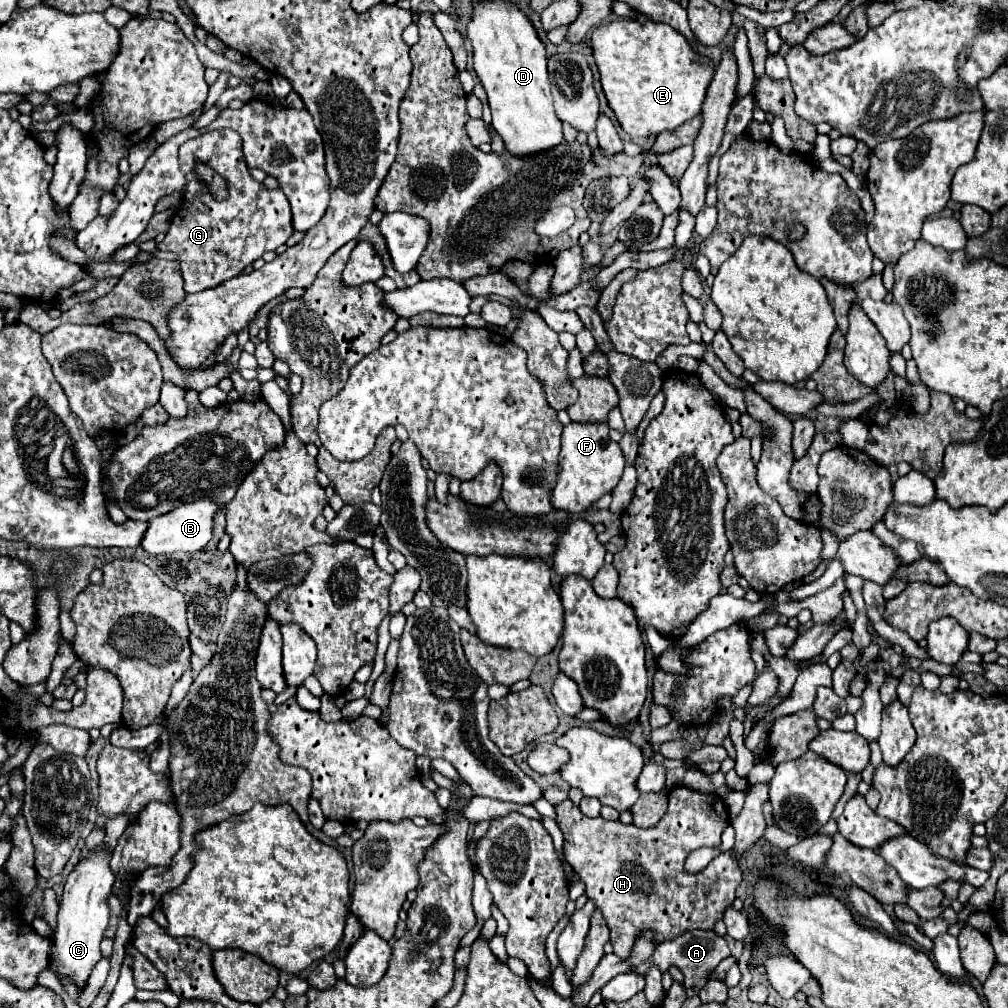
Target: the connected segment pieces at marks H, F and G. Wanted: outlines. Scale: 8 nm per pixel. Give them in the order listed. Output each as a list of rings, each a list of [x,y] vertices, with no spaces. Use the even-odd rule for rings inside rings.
[[[678,786],[668,794],[668,810],[660,818],[660,822],[652,828],[636,828],[632,824],[610,822],[604,818],[586,818],[578,806],[566,798],[564,802],[554,806],[556,824],[564,834],[564,856],[566,862],[574,868],[574,872],[586,884],[586,896],[594,900],[596,908],[604,914],[606,924],[610,928],[610,942],[614,946],[614,954],[622,960],[630,956],[630,950],[644,930],[654,932],[656,942],[666,942],[682,936],[690,930],[712,930],[718,920],[722,920],[724,910],[732,906],[736,898],[736,888],[742,882],[742,871],[738,868],[736,856],[732,850],[718,854],[702,872],[688,874],[684,870],[686,856],[704,846],[720,846],[720,834],[728,826],[728,812],[716,794],[700,794],[686,786]]]
[[[570,422],[562,432],[562,452],[560,452],[560,470],[558,482],[552,492],[552,506],[564,512],[584,512],[592,508],[592,504],[612,492],[612,488],[620,482],[624,470],[624,454],[616,442],[608,438],[608,424],[576,424]]]
[[[236,132],[204,134],[181,145],[178,155],[180,169],[188,176],[186,206],[184,210],[176,210],[172,226],[166,238],[158,244],[158,250],[168,250],[178,256],[184,290],[194,294],[238,276],[246,264],[252,264],[262,258],[264,252],[282,246],[294,230],[288,198],[280,188],[268,190],[250,176],[240,154],[240,136]],[[198,162],[206,164],[224,178],[228,198],[216,200],[210,190],[198,182],[194,174],[194,166]]]

